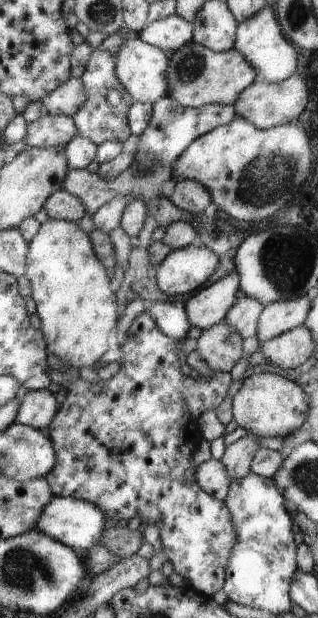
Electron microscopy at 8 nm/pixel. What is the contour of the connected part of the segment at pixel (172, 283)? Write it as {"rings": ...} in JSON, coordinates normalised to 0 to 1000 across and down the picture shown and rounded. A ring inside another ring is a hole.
{"rings":[[[607,395],[538,408],[494,432],[491,458],[531,479],[616,472],[682,437],[689,417],[654,400]]]}

